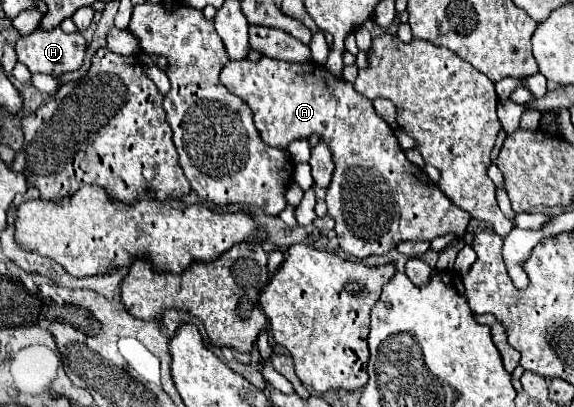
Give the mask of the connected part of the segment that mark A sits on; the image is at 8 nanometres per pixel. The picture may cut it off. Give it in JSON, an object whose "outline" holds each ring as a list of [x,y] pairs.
{"outline":[[[262,57],[258,61],[240,59],[228,61],[224,65],[224,69],[220,71],[220,81],[230,93],[248,103],[254,113],[256,129],[260,131],[260,137],[262,141],[266,141],[266,145],[286,149],[292,141],[308,139],[310,135],[318,135],[322,141],[326,141],[334,159],[334,175],[326,189],[328,215],[336,221],[340,247],[350,257],[364,259],[368,255],[384,255],[400,241],[432,241],[434,237],[448,233],[458,237],[464,235],[470,215],[458,209],[446,195],[442,195],[442,191],[428,179],[428,175],[420,167],[412,165],[406,159],[392,127],[382,117],[378,117],[372,101],[362,97],[352,83],[328,73],[324,65],[316,61],[290,63],[270,57]]]}

